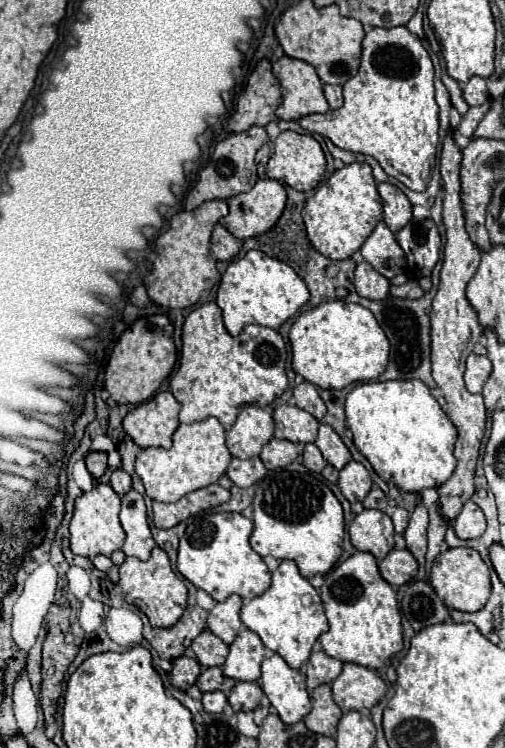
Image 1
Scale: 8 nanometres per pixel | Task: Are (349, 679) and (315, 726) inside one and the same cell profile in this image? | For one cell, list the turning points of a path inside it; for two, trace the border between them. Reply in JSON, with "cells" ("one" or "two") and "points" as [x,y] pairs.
{"cells":"two","points":[[331,685],[334,702],[336,702],[336,704],[343,711]]}

